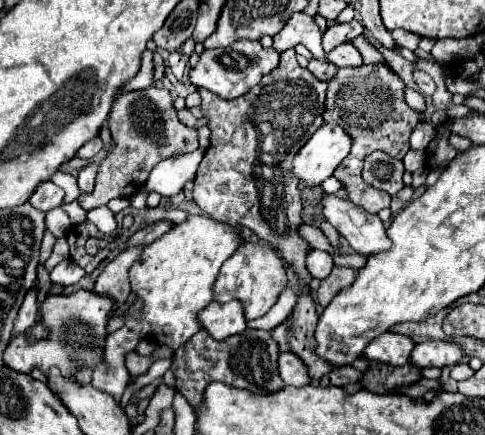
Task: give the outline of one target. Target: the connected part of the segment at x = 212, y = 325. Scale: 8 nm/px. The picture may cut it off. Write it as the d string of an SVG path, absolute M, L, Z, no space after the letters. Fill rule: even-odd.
M230 301L230 303L210 303L202 315L202 327L214 337L214 339L226 339L230 335L242 333L246 329L246 317L244 317L244 307L240 301Z

